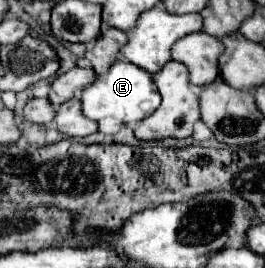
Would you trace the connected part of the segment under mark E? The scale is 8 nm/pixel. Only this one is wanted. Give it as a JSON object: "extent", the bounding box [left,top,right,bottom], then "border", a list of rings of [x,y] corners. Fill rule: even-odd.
{"extent":[80,58,160,124],"border":[[[120,58],[112,62],[110,70],[104,76],[98,76],[90,86],[82,90],[80,102],[82,102],[82,114],[90,120],[98,122],[102,118],[118,118],[120,122],[130,124],[150,116],[160,106],[160,94],[152,80],[152,74],[142,72],[142,68]]]}

